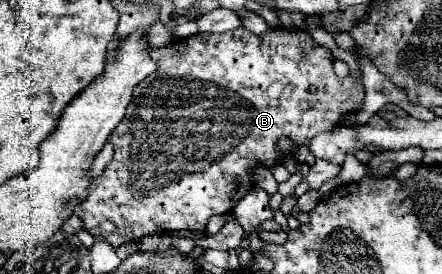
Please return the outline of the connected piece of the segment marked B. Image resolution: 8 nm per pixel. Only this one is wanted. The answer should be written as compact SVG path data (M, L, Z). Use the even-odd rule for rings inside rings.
M237 27L233 31L225 31L225 33L197 33L191 35L187 39L177 39L167 47L161 49L151 49L149 51L151 59L157 63L157 71L153 75L149 75L147 79L143 79L135 91L133 91L133 101L127 107L127 113L123 117L123 121L115 127L115 131L109 137L109 143L115 147L115 159L111 165L105 167L103 175L93 179L89 189L87 189L87 197L75 207L75 215L79 215L85 223L85 229L89 229L89 233L95 239L107 239L113 247L119 247L123 243L131 243L137 241L145 235L151 233L163 233L163 231L179 231L179 229L191 229L191 231L205 231L205 225L209 221L209 217L213 215L221 215L221 213L229 213L235 209L239 197L243 197L251 187L249 187L249 171L255 165L273 165L277 159L277 139L279 137L289 137L293 139L293 143L297 145L309 145L309 141L323 131L333 129L347 113L355 113L363 107L363 99L365 99L365 87L363 87L363 79L359 77L337 77L333 71L333 55L327 47L321 47L313 41L309 31L301 31L301 29L267 29L261 35L255 35L251 31L247 31L245 27Z

